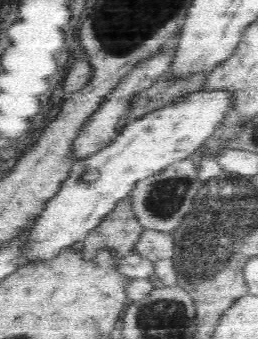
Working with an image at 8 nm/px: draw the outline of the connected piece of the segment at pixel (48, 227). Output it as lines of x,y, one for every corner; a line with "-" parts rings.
208,91
193,92
183,100
127,123
109,146
97,154
76,160
57,194
47,201
29,227
29,234
25,236
26,246
22,249
27,262
49,260
61,250
84,241
87,233
97,228
117,203
130,195
137,182
161,172
173,162
193,157
234,106
231,92

